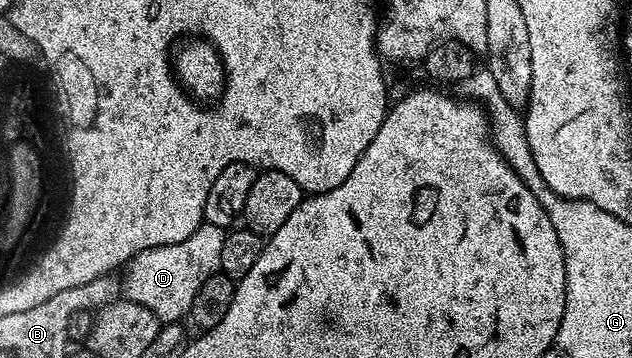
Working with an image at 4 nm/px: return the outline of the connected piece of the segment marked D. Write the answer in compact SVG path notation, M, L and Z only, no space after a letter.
M204 222L185 238L185 242L141 250L141 254L127 261L122 269L122 295L137 302L137 306L145 306L145 310L153 310L161 322L182 321L191 311L193 297L201 290L201 282L219 272L221 245L226 237L224 229Z

